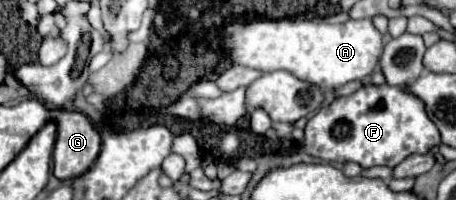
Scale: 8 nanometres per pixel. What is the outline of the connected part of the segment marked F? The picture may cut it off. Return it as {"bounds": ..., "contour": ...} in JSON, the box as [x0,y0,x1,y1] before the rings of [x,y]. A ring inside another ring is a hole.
{"bounds":[305,86,439,168],"contour":[[[363,86],[349,96],[339,96],[329,106],[321,108],[305,126],[305,152],[327,162],[357,162],[363,168],[391,166],[409,158],[411,154],[427,154],[433,146],[439,146],[439,130],[427,118],[425,106],[419,98],[403,92],[399,86]]]}

